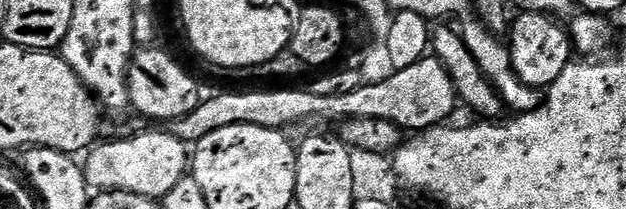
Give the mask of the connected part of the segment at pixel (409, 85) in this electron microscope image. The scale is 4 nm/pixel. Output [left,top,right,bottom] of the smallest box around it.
[171,57,459,145]

